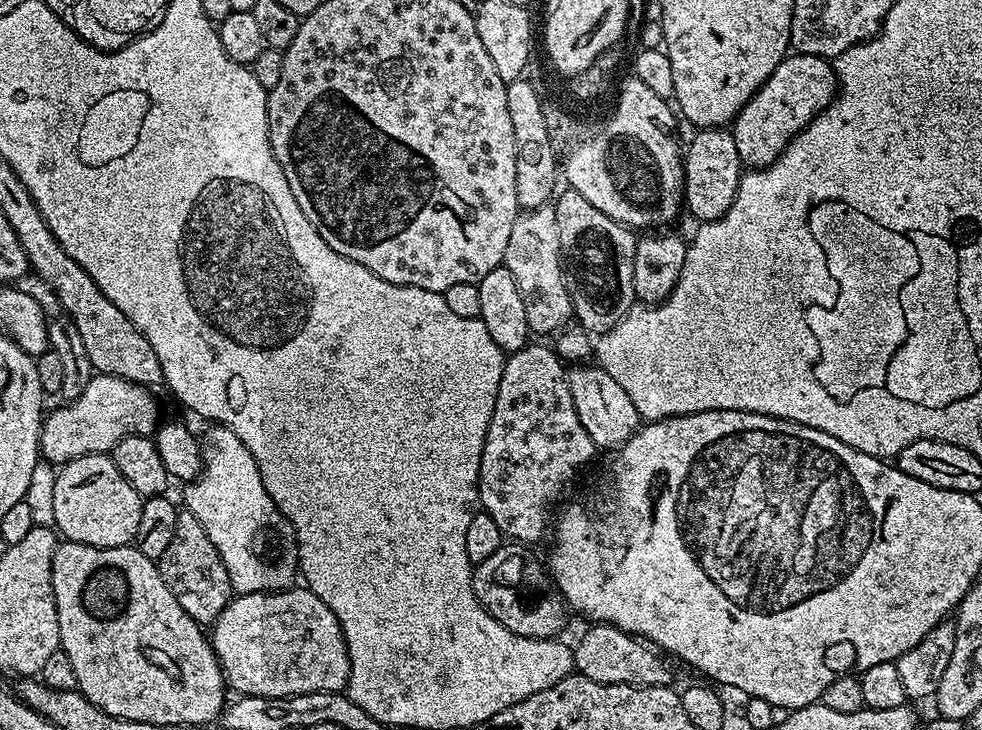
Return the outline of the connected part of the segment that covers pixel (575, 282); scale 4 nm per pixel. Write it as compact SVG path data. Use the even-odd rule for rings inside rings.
M565 187L563 191L555 197L554 207L561 234L560 258L564 265L564 281L572 299L572 311L579 327L585 332L603 334L616 328L634 306L637 237L633 229L625 228L623 224L614 222L614 218L602 214L602 210L590 206L582 194L570 187Z

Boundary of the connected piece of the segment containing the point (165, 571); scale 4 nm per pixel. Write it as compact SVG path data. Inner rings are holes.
M184 510L176 517L174 539L166 554L158 562L162 582L170 589L170 594L178 598L178 606L190 614L201 626L211 626L216 623L218 614L226 610L226 606L233 598L230 586L230 574L226 574L226 566L222 566L222 558L218 550L214 550L214 542L210 542L206 530L202 530L202 522Z

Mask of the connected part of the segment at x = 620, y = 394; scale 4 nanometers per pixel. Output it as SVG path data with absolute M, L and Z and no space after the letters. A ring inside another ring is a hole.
M576 364L568 371L568 386L578 420L599 449L620 447L640 427L642 418L618 382L598 364Z

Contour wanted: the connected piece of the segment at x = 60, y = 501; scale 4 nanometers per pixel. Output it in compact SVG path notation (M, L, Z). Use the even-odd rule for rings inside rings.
M90 454L69 460L54 482L54 528L65 541L99 548L131 545L138 534L144 500L118 474L111 455ZM64 535L64 536L63 536Z

